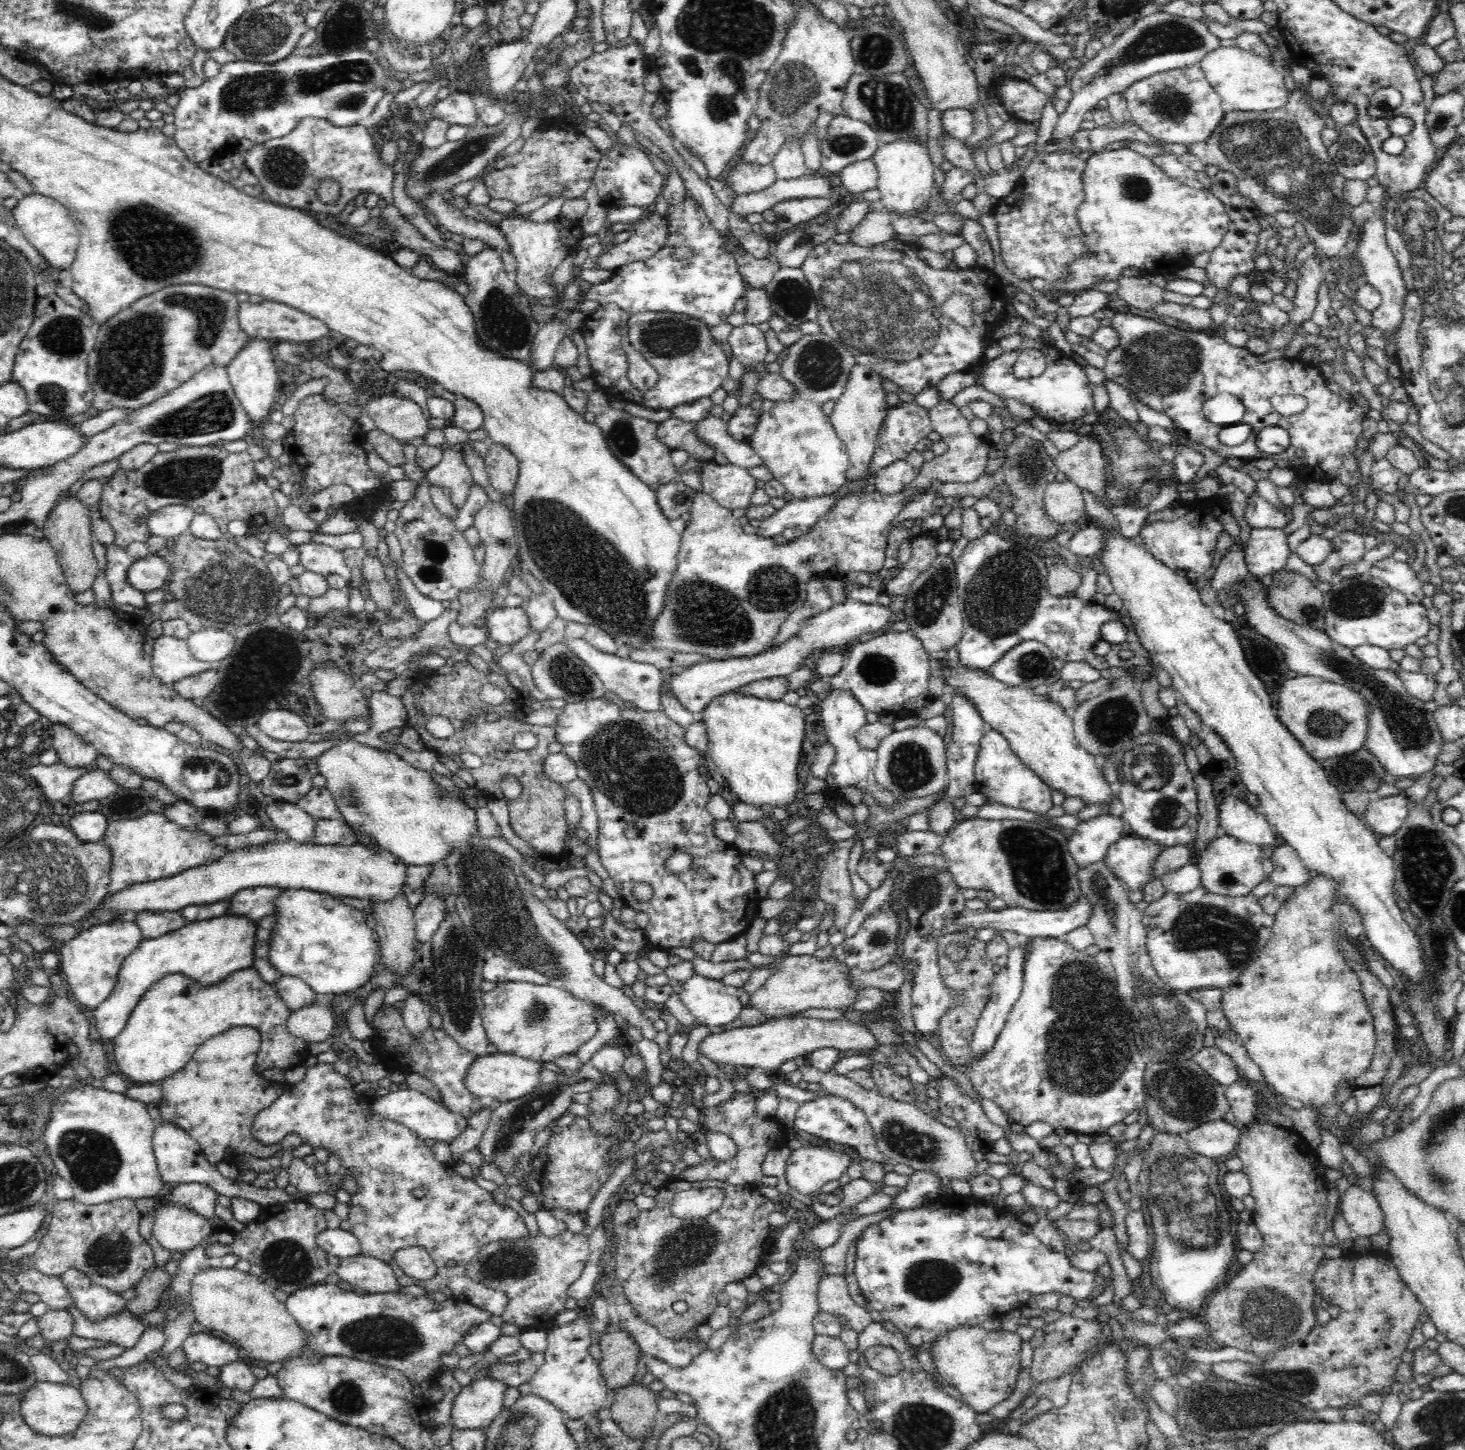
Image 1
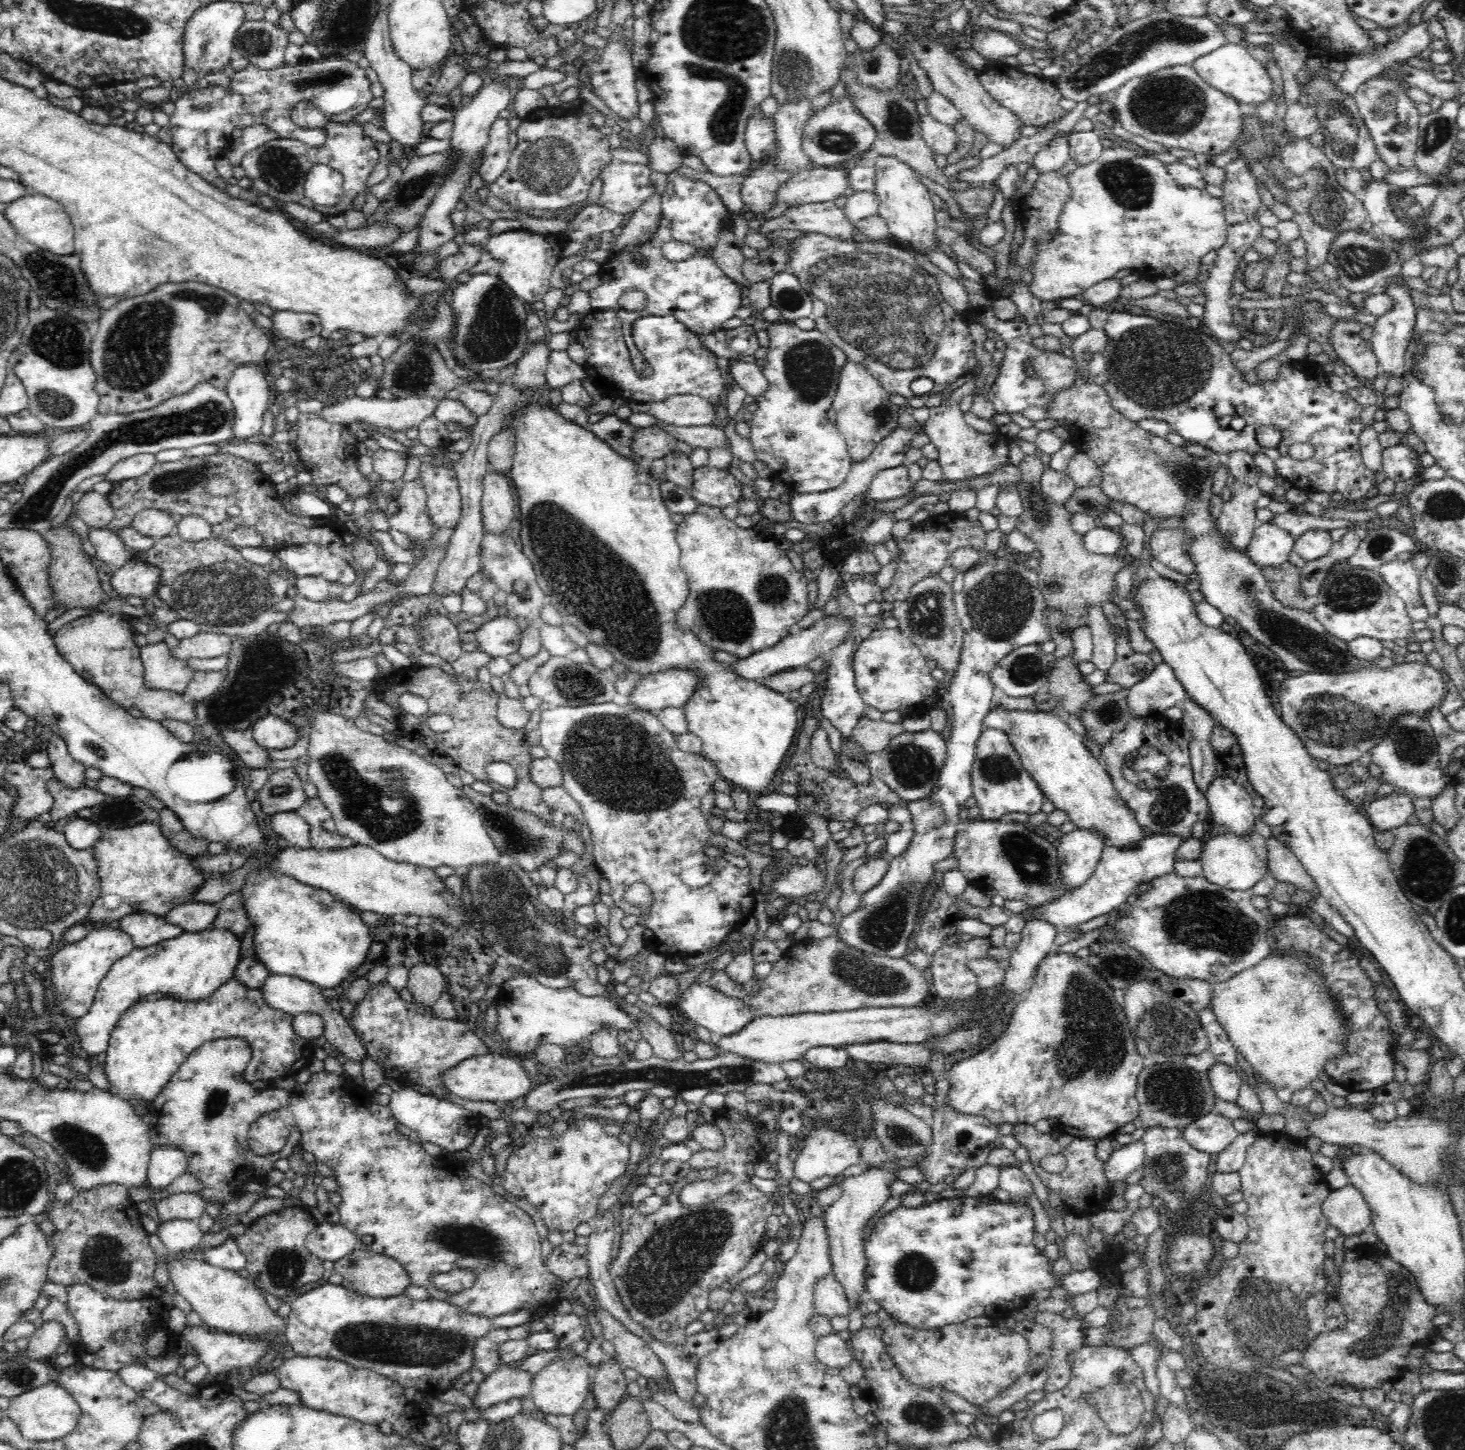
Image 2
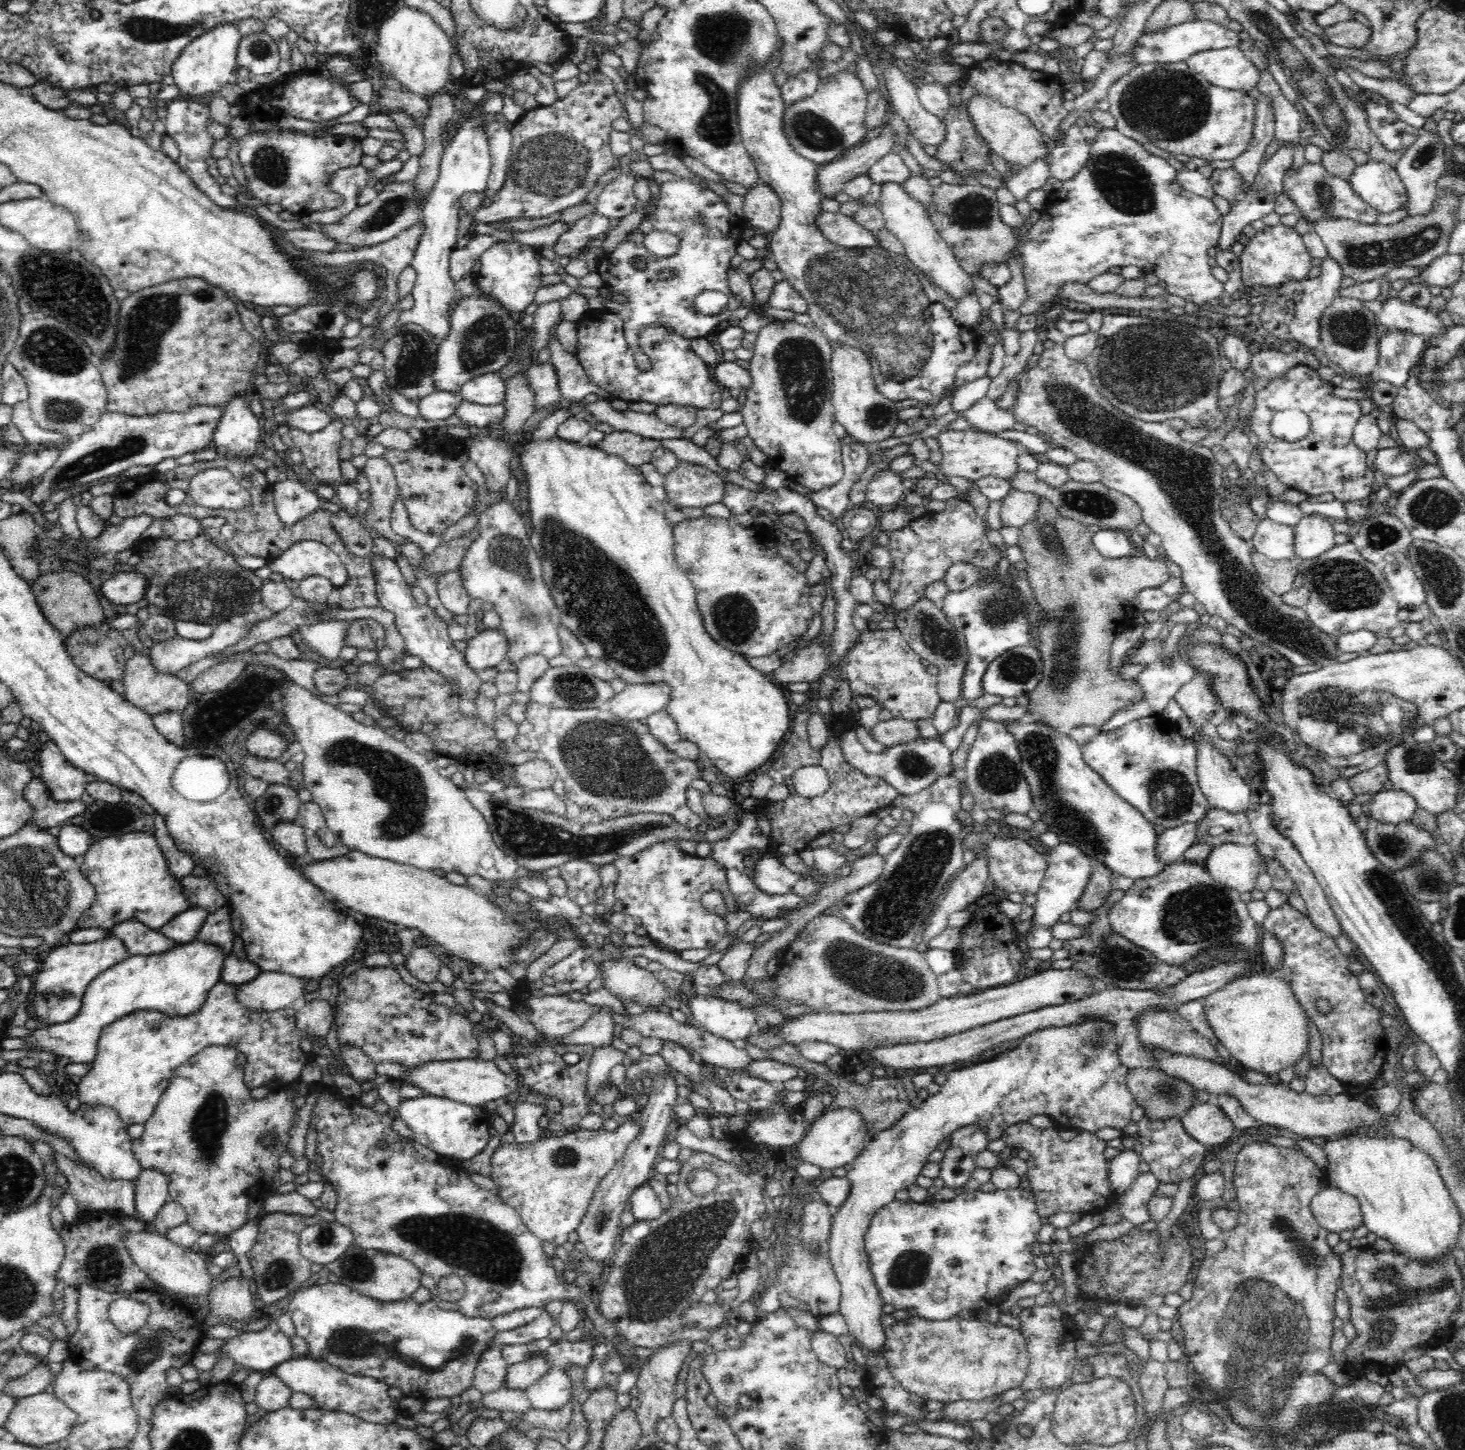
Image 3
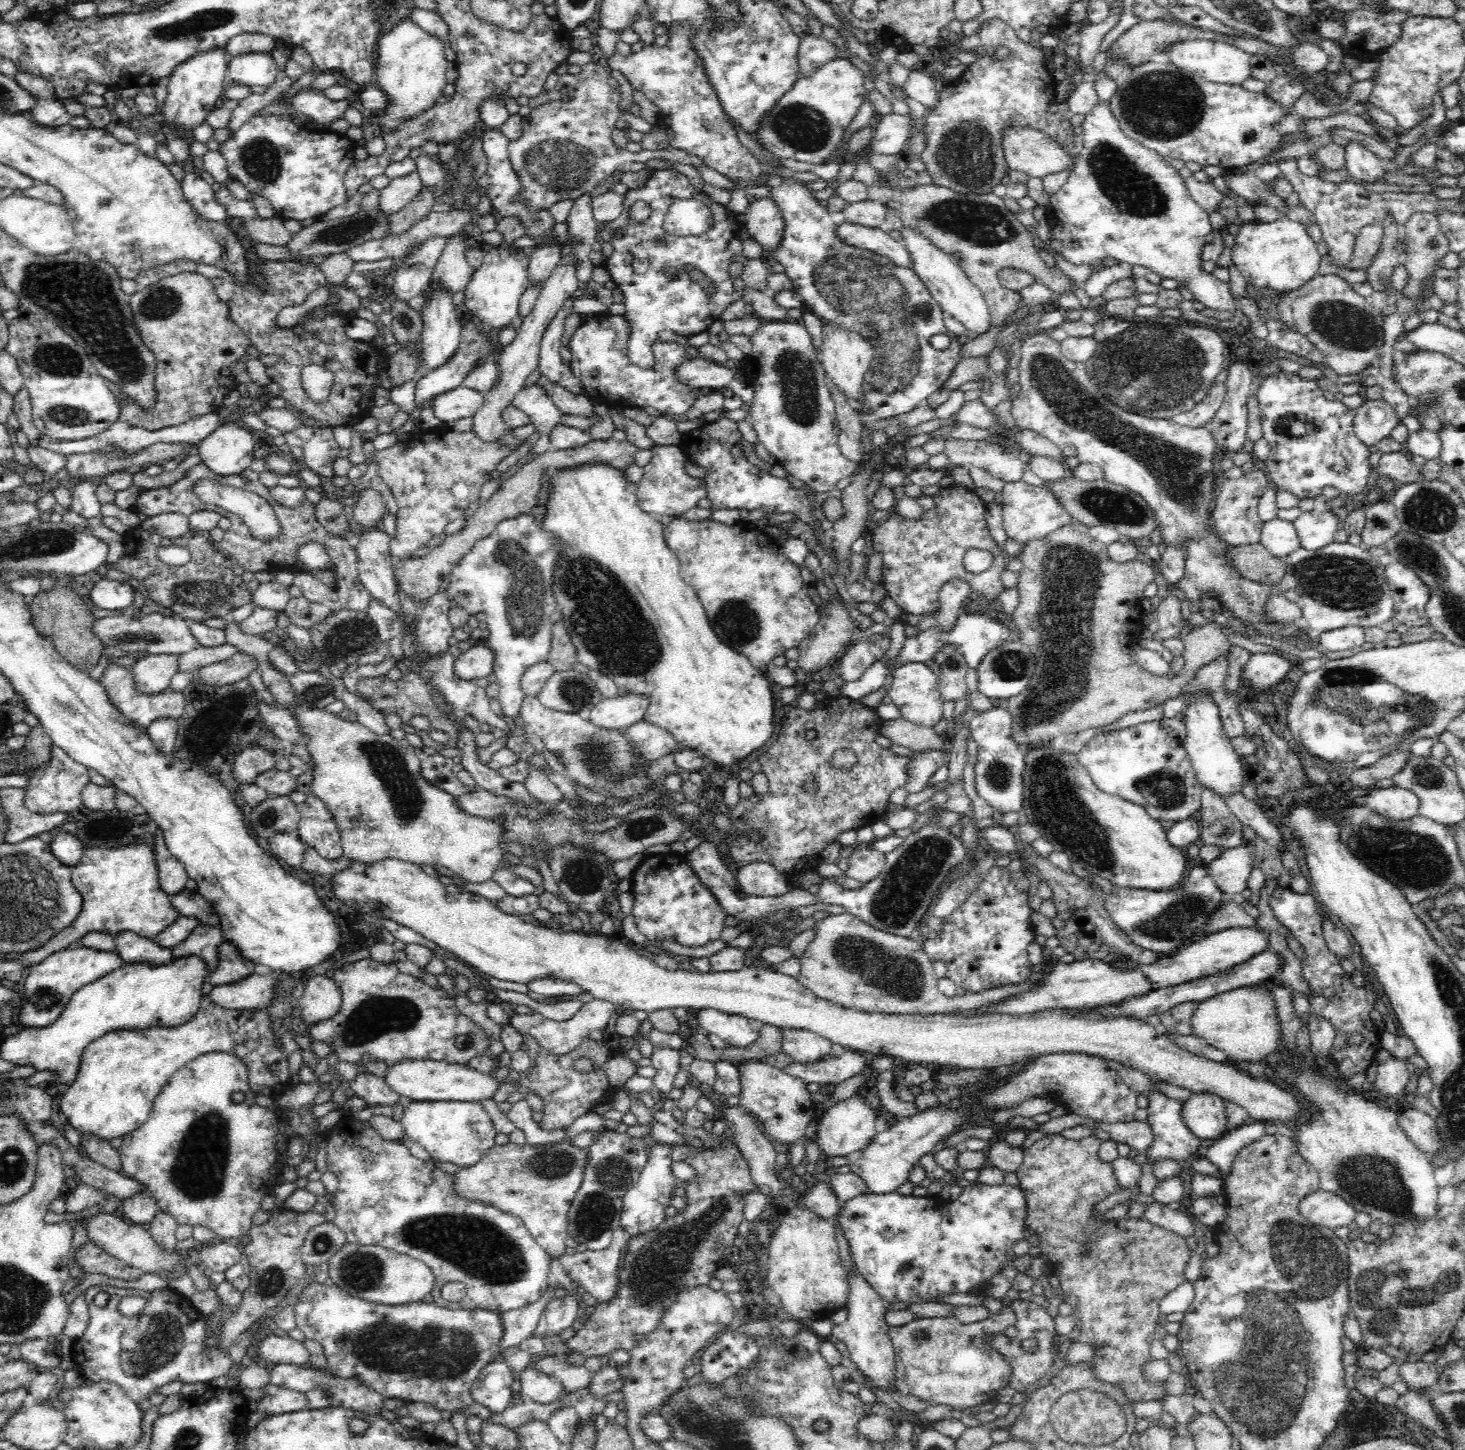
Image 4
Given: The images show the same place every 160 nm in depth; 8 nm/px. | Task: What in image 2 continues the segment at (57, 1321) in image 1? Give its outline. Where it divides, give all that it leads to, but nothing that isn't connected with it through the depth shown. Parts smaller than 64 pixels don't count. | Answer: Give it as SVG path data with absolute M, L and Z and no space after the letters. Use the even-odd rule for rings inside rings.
M44 1321L36 1328L34 1336L29 1340L28 1357L33 1361L46 1361L54 1358L58 1346L64 1342L67 1333L60 1322Z

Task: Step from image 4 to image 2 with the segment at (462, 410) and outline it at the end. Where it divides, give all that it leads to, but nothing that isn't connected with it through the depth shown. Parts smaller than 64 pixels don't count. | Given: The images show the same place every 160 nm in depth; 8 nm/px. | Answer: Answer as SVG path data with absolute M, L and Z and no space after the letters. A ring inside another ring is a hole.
M350 393L346 398L343 398L343 400L333 405L320 403L314 405L314 409L316 410L316 414L319 414L323 420L331 424L350 425L351 423L364 421L364 423L368 423L368 425L371 424L376 427L385 428L386 430L413 434L426 418L434 416L438 402L440 402L440 400L430 397L408 396L408 398L382 400L382 398L376 396L360 398L360 396Z

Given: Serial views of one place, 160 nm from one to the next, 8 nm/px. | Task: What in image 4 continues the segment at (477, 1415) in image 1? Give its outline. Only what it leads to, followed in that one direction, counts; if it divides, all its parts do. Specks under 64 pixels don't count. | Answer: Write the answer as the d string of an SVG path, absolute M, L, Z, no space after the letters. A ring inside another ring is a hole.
M539 1356L533 1361L537 1362L536 1367L541 1372L557 1377L564 1384L567 1393L578 1393L579 1390L590 1392L595 1372L588 1371L586 1366L570 1366L550 1356Z

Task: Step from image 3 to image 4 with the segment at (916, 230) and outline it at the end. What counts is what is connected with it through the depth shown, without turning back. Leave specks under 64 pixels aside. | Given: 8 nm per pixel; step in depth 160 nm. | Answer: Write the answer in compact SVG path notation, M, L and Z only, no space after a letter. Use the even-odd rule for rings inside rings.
M910 228L900 230L903 242L912 261L914 272L924 281L931 295L940 303L943 316L952 317L962 323L971 336L986 333L991 326L991 316L981 290L966 276L960 268L959 261L952 255L942 252L932 241L924 239L922 233L913 232Z

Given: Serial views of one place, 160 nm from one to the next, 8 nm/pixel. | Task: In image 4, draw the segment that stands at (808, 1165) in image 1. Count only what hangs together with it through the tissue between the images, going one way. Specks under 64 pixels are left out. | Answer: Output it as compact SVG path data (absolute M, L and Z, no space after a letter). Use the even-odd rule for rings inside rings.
M864 1091L863 1096L854 1094L846 1100L837 1101L822 1115L817 1124L815 1142L829 1161L833 1156L846 1156L850 1152L866 1148L866 1144L876 1134L878 1115L872 1102L874 1103L875 1099L870 1098L868 1091Z

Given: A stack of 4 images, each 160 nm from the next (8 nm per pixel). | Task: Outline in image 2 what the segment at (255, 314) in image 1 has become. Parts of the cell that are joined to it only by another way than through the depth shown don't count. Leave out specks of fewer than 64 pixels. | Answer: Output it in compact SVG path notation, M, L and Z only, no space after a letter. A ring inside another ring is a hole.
M274 311L271 319L274 330L278 330L282 338L293 344L302 343L312 336L318 336L322 331L320 319L310 313Z

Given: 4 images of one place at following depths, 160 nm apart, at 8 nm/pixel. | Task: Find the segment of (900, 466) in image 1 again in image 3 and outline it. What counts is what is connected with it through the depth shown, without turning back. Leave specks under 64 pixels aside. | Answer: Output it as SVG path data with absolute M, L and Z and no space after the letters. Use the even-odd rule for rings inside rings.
M886 467L870 479L866 492L866 505L883 510L894 507L905 496L906 490L900 473Z

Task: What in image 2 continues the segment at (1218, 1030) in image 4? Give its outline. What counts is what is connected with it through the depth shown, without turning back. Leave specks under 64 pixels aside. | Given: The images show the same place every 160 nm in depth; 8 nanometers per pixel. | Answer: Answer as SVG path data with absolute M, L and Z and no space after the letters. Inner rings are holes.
M1270 953L1257 966L1242 970L1227 982L1214 983L1209 1004L1228 1033L1228 1040L1252 1066L1256 1077L1276 1090L1289 1088L1296 1092L1311 1087L1312 1082L1324 1072L1325 1062L1343 1053L1341 1048L1345 1039L1340 1039L1336 1014L1332 1014L1332 1006L1324 1002L1324 994L1320 994L1320 986L1316 986L1316 974L1308 974L1308 966L1304 966L1304 962L1276 958L1276 954Z

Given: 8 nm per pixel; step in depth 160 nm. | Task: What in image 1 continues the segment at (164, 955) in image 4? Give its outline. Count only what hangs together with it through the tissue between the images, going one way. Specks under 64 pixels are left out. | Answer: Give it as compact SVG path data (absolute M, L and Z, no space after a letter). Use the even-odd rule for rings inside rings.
M145 911L138 913L133 922L145 939L162 937L163 934L182 928L186 923L185 918L176 911Z

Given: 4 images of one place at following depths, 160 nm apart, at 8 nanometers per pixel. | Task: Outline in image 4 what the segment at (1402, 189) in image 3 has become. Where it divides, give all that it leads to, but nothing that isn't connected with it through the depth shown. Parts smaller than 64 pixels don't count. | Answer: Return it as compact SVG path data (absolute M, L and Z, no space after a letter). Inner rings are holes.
M1350 142L1345 146L1345 166L1356 182L1380 182L1385 162L1367 150L1364 145Z

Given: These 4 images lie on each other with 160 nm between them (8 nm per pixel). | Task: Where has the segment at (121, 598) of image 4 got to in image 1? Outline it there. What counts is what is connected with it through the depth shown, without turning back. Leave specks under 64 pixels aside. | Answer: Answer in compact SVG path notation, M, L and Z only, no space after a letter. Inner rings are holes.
M149 553L136 559L125 572L125 580L132 588L148 593L163 588L169 576L169 564L164 557Z

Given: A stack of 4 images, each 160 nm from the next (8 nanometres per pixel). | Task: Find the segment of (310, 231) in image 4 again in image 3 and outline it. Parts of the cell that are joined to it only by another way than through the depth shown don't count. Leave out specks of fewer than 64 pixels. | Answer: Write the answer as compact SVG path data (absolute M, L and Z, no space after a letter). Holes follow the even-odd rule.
M414 181L388 183L376 198L365 204L357 206L352 212L344 215L338 222L324 225L321 234L336 241L336 244L351 244L358 247L374 246L380 242L398 236L400 232L410 229L416 222L420 222L420 201L416 197Z

